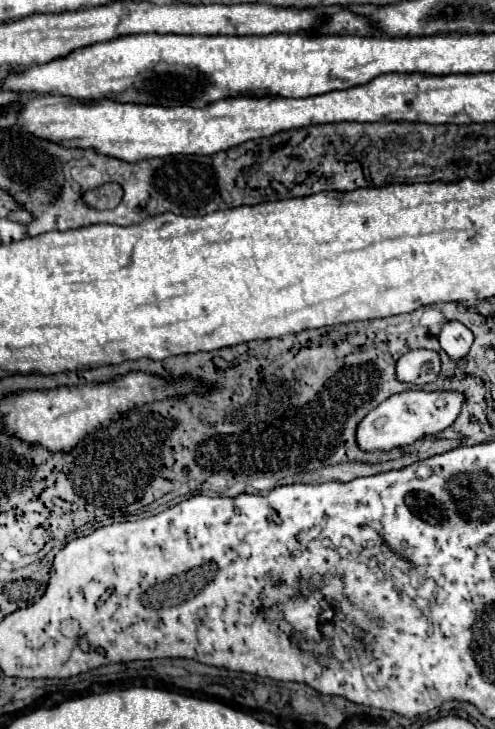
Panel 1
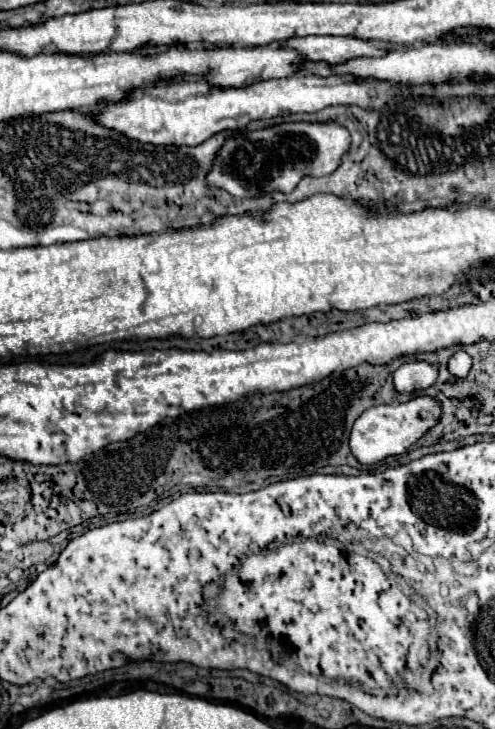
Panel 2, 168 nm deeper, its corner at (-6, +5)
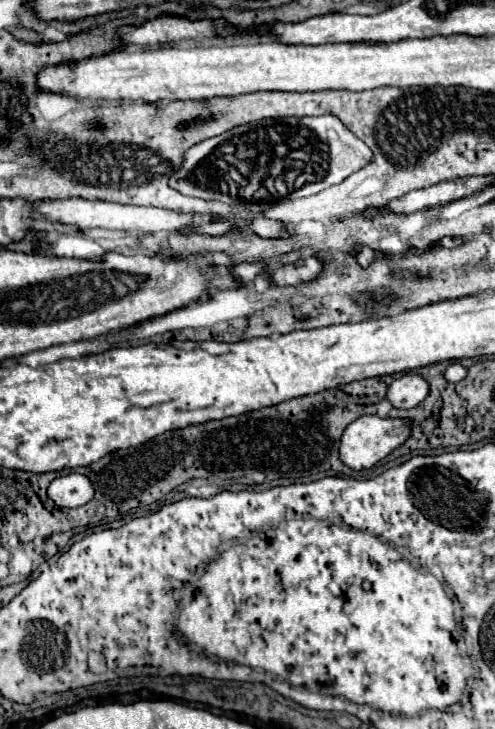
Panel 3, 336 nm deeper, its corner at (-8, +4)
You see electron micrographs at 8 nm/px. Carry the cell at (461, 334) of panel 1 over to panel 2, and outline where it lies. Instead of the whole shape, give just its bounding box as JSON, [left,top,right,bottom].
[448,350,472,378]

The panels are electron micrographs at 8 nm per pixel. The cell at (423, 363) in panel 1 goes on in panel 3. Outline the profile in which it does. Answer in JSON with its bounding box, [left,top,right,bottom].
[388,373,428,409]

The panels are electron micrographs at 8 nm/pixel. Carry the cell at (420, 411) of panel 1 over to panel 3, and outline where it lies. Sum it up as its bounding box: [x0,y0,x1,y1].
[340,415,412,469]

